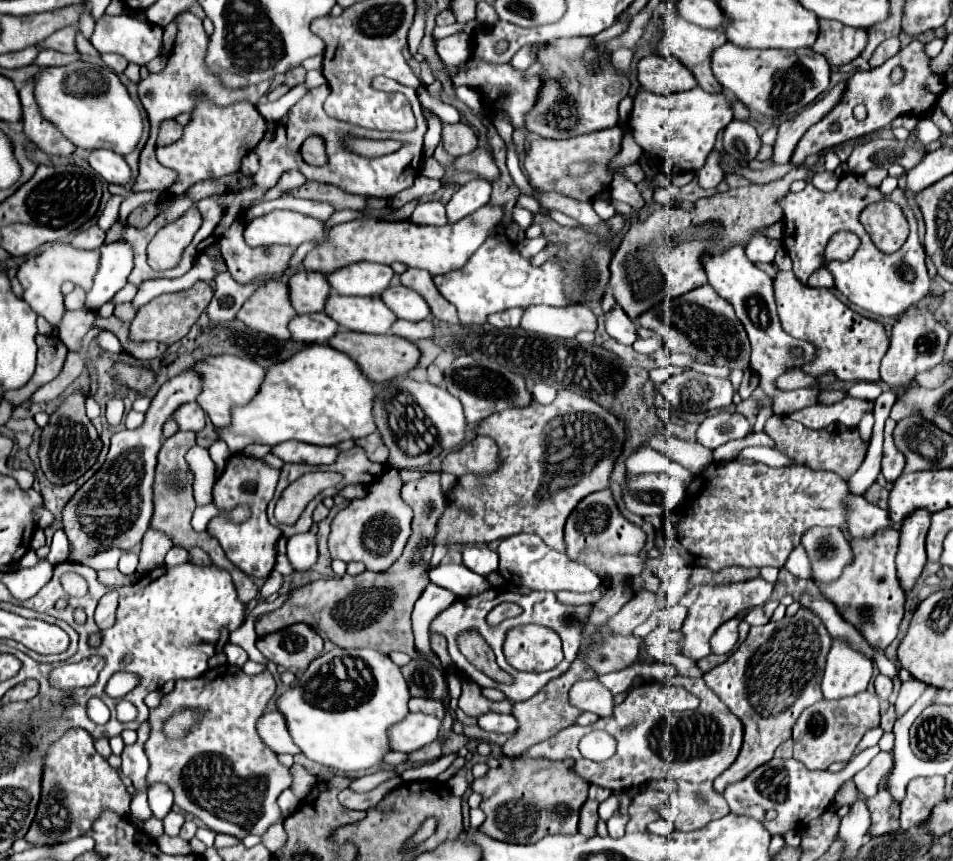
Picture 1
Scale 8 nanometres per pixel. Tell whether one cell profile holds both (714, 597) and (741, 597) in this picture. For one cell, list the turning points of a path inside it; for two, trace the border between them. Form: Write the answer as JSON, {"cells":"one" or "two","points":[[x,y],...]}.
{"cells":"one","points":[[728,595]]}

